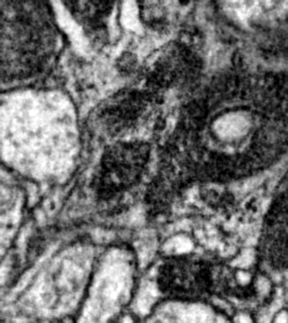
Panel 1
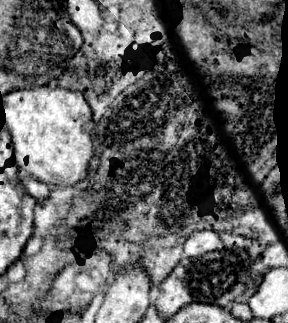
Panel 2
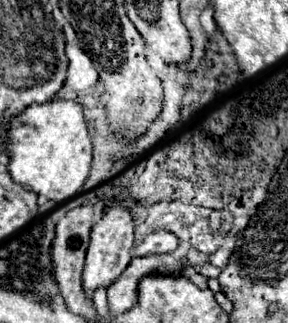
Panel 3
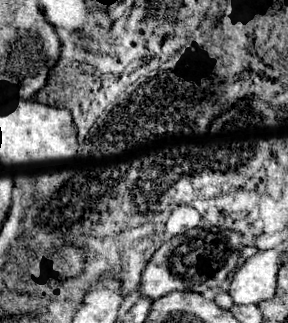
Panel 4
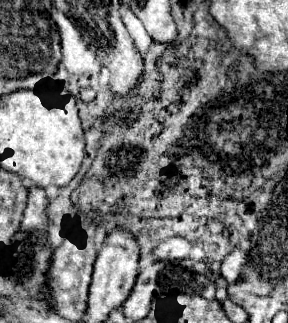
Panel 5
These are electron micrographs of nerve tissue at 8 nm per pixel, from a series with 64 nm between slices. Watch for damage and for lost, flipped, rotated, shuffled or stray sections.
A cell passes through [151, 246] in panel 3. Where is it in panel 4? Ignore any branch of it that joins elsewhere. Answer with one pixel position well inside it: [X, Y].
[184, 219]

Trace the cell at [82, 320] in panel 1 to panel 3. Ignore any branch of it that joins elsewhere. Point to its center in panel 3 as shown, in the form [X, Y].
[112, 237]

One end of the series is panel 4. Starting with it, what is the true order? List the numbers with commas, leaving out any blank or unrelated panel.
4, 2, 1, 5, 3

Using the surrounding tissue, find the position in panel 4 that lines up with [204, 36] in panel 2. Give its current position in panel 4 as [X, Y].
[234, 55]

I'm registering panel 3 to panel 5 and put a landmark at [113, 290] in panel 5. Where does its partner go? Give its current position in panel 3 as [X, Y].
[104, 278]

